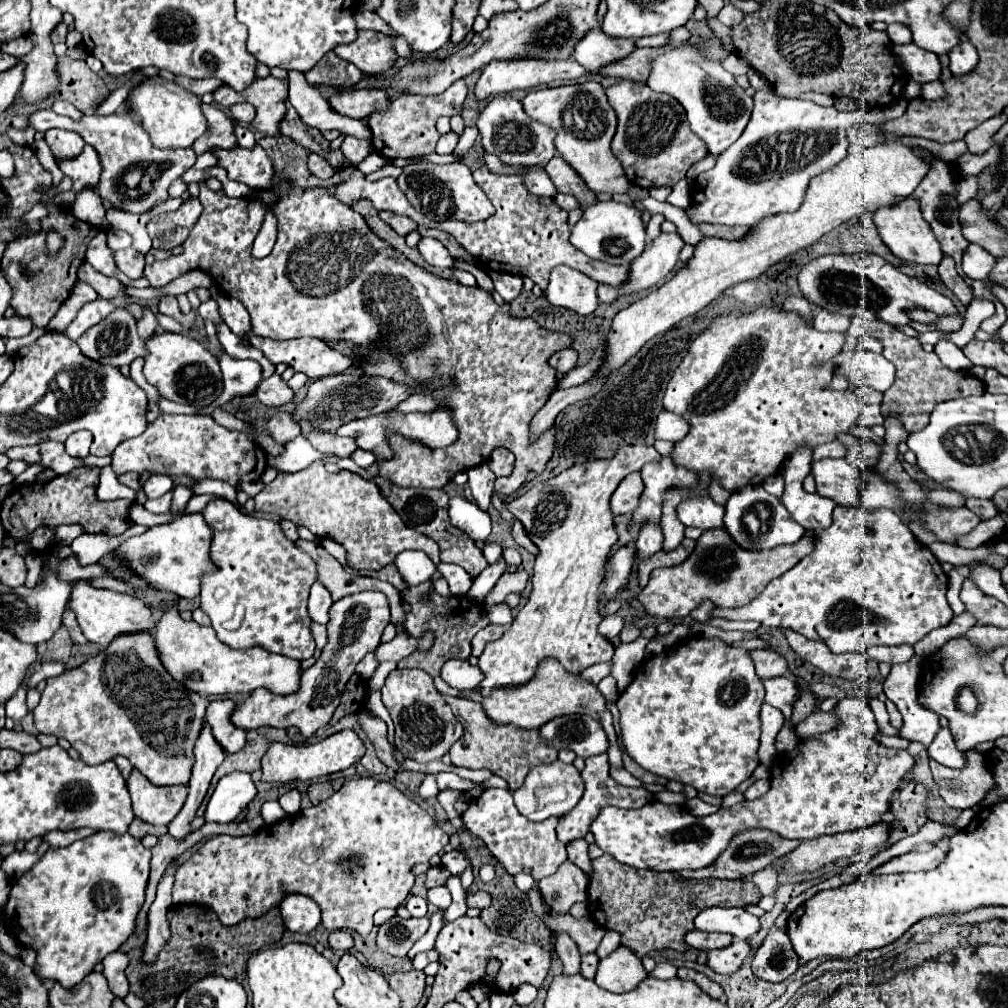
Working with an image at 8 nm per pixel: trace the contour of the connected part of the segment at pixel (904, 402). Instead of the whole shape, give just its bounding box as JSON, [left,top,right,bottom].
[848,317,984,433]

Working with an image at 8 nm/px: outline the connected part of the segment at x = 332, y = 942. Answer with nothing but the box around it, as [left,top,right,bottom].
[328,931,354,951]

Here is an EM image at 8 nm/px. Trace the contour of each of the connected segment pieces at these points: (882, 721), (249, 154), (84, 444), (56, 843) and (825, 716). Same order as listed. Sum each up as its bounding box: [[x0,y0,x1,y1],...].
[[869,698,898,735],[212,145,274,191],[66,431,92,457],[44,829,96,847],[796,713,840,737]]

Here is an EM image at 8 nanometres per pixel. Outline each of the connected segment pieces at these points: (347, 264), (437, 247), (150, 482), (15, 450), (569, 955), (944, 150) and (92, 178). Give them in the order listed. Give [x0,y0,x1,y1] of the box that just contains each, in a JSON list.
[[144,183,568,495],[418,237,452,267],[142,475,174,499],[6,445,42,465],[550,929,580,975],[896,137,966,163],[58,145,102,193]]

